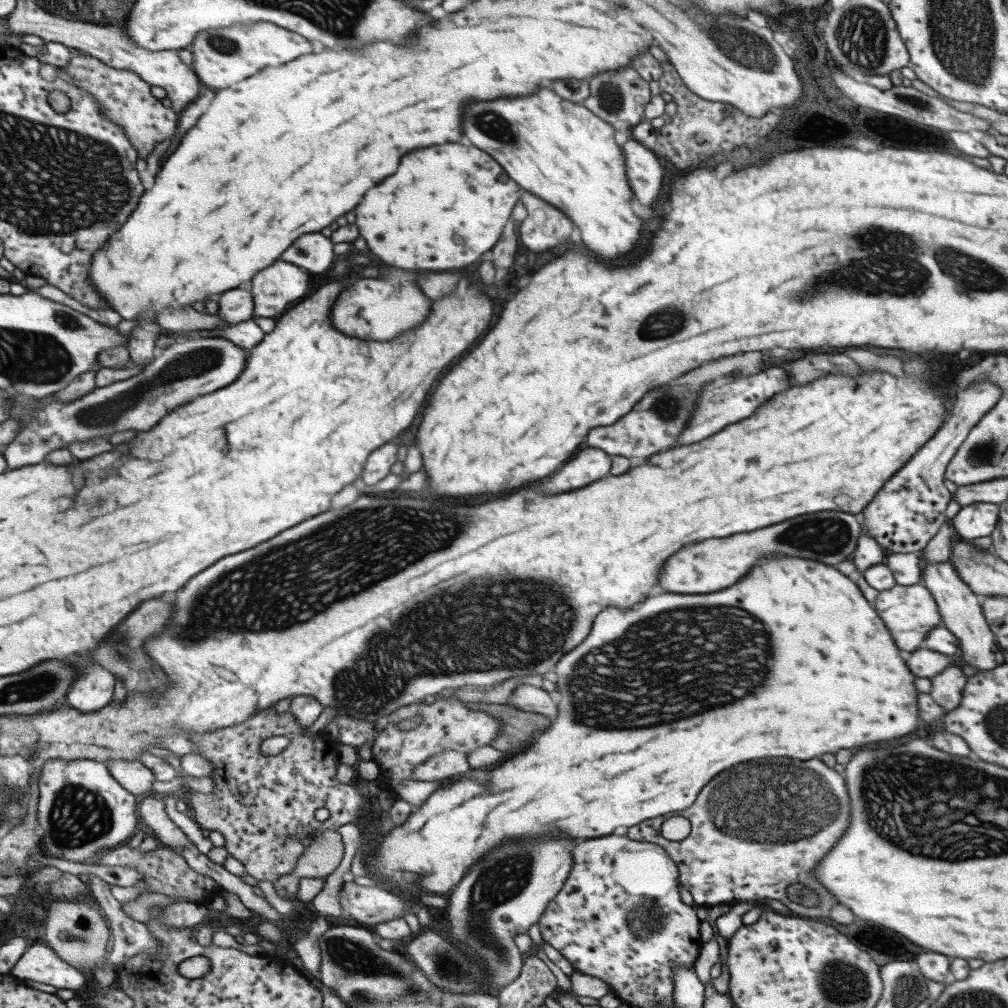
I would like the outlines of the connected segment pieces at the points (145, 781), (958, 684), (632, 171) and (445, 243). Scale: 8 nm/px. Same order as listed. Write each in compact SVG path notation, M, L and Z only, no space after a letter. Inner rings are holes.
M108 760L106 767L112 777L129 793L137 795L152 788L152 769L137 760Z
M951 664L929 680L931 681L931 698L945 712L953 710L959 704L966 683L965 674L959 667Z
M633 138L625 141L621 146L623 151L625 176L627 176L628 185L633 192L634 197L639 200L641 206L647 206L647 208L653 208L655 202L661 198L661 164L659 160L655 158L654 153L643 147L641 142L635 141Z
M449 142L431 148L417 148L401 158L395 174L365 192L363 200L355 206L355 226L359 236L367 242L367 248L389 266L403 270L461 268L473 264L499 240L499 234L517 202L517 192L517 184L513 184L513 180L509 180L509 176L505 176L485 152L473 146L467 148ZM469 172L481 174L481 180L465 180L465 174L469 176Z

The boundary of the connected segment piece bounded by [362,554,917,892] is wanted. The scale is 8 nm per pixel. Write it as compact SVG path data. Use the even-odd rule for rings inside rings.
M780 554L780 556L770 556L769 560L759 560L737 583L721 589L721 592L705 594L703 600L707 604L697 604L697 598L665 592L659 596L651 596L641 604L635 604L627 612L615 608L601 610L595 616L587 638L579 646L569 650L565 656L561 656L561 660L555 666L557 694L552 692L551 698L557 698L557 716L547 728L542 729L537 740L520 753L487 768L493 786L479 785L469 776L455 777L449 783L439 781L439 788L432 792L421 806L413 808L405 820L405 826L403 824L393 826L389 834L380 832L382 839L377 850L362 856L363 867L369 880L373 880L373 884L383 884L389 890L393 888L401 890L405 888L405 884L417 880L423 890L427 888L427 892L447 892L459 882L465 870L471 864L475 864L475 860L479 860L485 852L489 852L499 842L515 840L515 838L555 836L555 834L557 836L567 834L571 838L607 836L617 826L627 828L639 824L645 818L655 818L667 812L689 808L699 788L703 788L715 774L723 772L733 764L755 760L755 758L771 758L771 756L809 760L821 754L833 754L841 748L859 748L881 740L901 738L917 728L917 690L913 686L915 676L907 670L890 632L878 617L877 611L861 595L854 577L839 573L835 566L831 567L799 556ZM609 678L615 678L615 684L609 684Z

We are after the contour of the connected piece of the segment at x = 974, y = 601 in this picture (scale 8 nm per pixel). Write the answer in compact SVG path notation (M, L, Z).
M947 561L938 563L921 564L921 585L925 587L933 597L933 600L938 606L939 614L942 618L941 626L948 628L949 632L955 635L958 640L959 652L953 657L961 662L961 665L975 666L979 671L988 671L1003 663L1003 651L995 646L993 633L989 630L988 624L983 616L983 611L980 605L979 597L969 587L966 587L964 582L959 580L958 574L954 571L953 565Z

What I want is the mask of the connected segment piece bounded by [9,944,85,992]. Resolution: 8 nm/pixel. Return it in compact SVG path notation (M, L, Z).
M43 944L31 945L9 974L74 992L85 984L80 969L65 962L56 949Z

